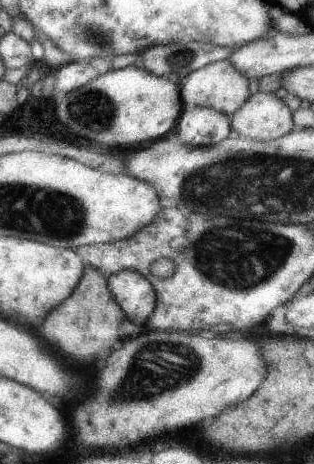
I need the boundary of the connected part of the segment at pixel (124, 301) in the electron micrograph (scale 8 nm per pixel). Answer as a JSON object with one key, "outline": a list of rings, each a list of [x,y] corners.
{"outline":[[[135,271],[106,274],[107,289],[125,319],[145,331],[145,323],[155,309],[156,295],[147,277]]]}

